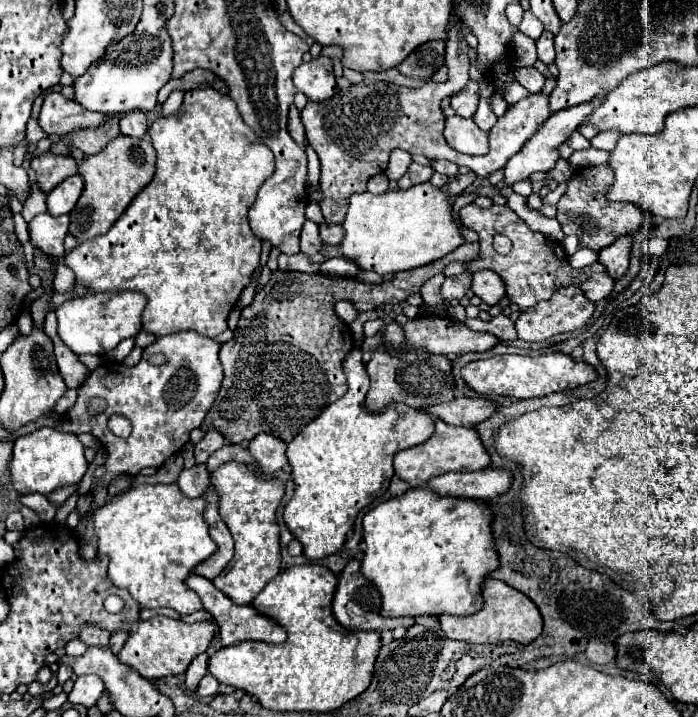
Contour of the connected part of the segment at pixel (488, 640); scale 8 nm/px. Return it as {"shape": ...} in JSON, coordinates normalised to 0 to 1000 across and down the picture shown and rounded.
{"shape":[[[699,806],[693,812],[693,848],[673,859],[650,859],[635,856],[629,861],[630,876],[645,893],[659,893],[670,898],[711,898],[736,893],[742,898],[765,895],[777,881],[777,859],[768,842],[759,840],[756,831],[736,823],[734,817]]]}

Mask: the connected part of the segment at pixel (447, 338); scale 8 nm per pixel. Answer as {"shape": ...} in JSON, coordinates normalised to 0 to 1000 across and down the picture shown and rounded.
{"shape":[[[599,441],[579,452],[579,466],[582,466],[582,480],[590,488],[607,485],[619,494],[636,494],[636,497],[656,497],[668,491],[696,491],[708,485],[716,474],[699,463],[679,463],[662,449],[650,449],[645,444],[630,444],[630,441]]]}

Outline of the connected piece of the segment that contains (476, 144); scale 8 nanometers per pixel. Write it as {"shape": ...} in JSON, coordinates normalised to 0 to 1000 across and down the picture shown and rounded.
{"shape":[[[642,165],[636,179],[642,201],[665,215],[699,215],[699,187],[693,187],[676,167]]]}

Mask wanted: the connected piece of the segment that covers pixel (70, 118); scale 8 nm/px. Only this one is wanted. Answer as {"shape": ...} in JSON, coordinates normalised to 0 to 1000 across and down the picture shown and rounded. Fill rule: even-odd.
{"shape":[[[72,128],[60,145],[54,170],[66,187],[97,187],[109,179],[143,176],[149,165],[155,162],[120,153],[112,142],[95,139],[86,128]]]}

